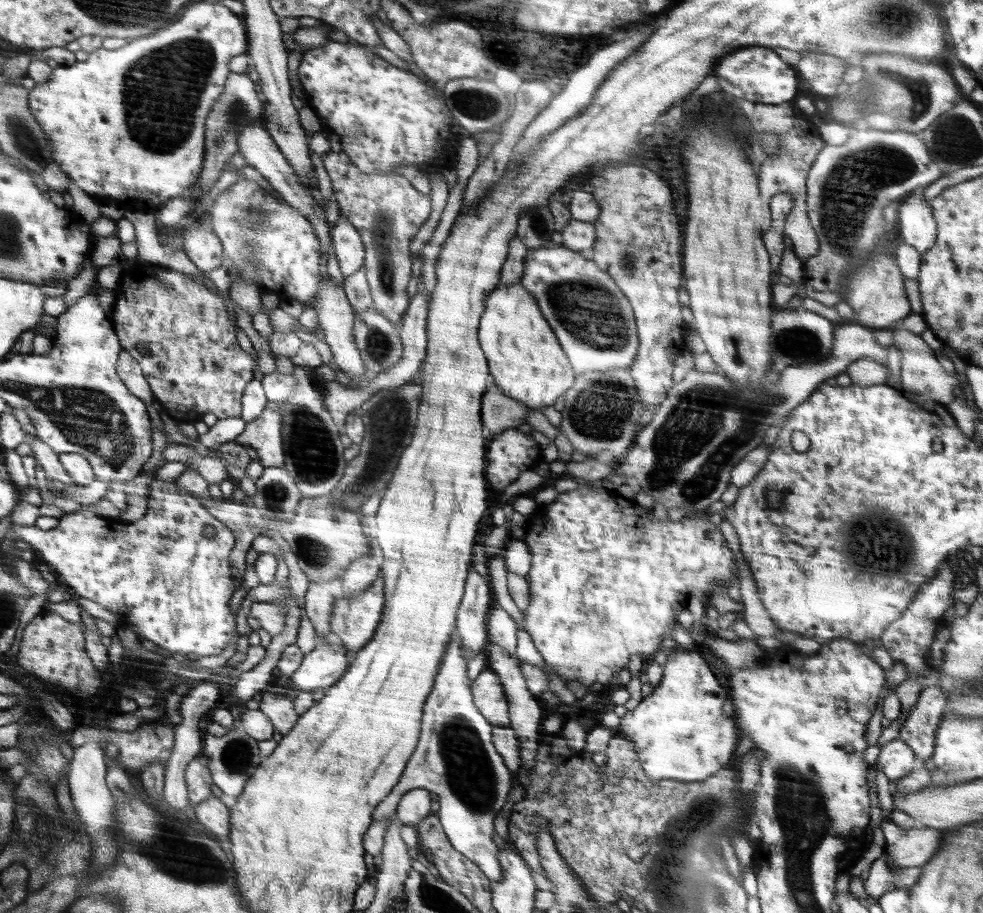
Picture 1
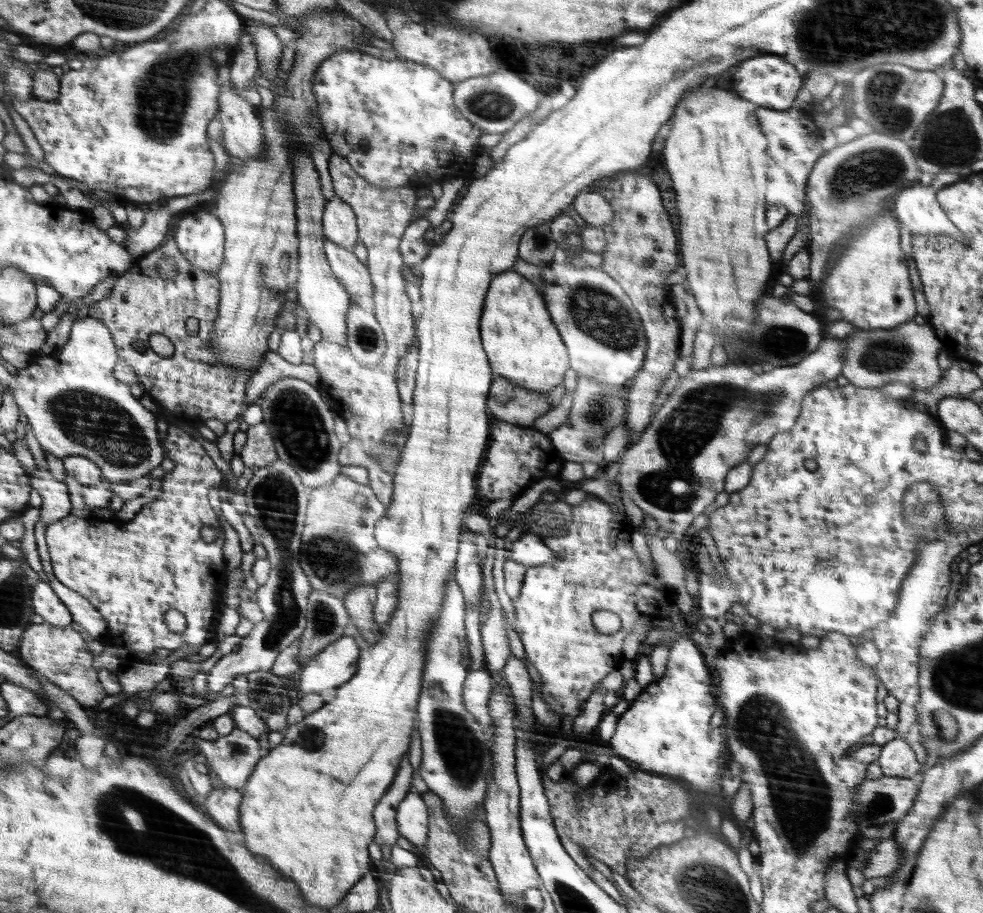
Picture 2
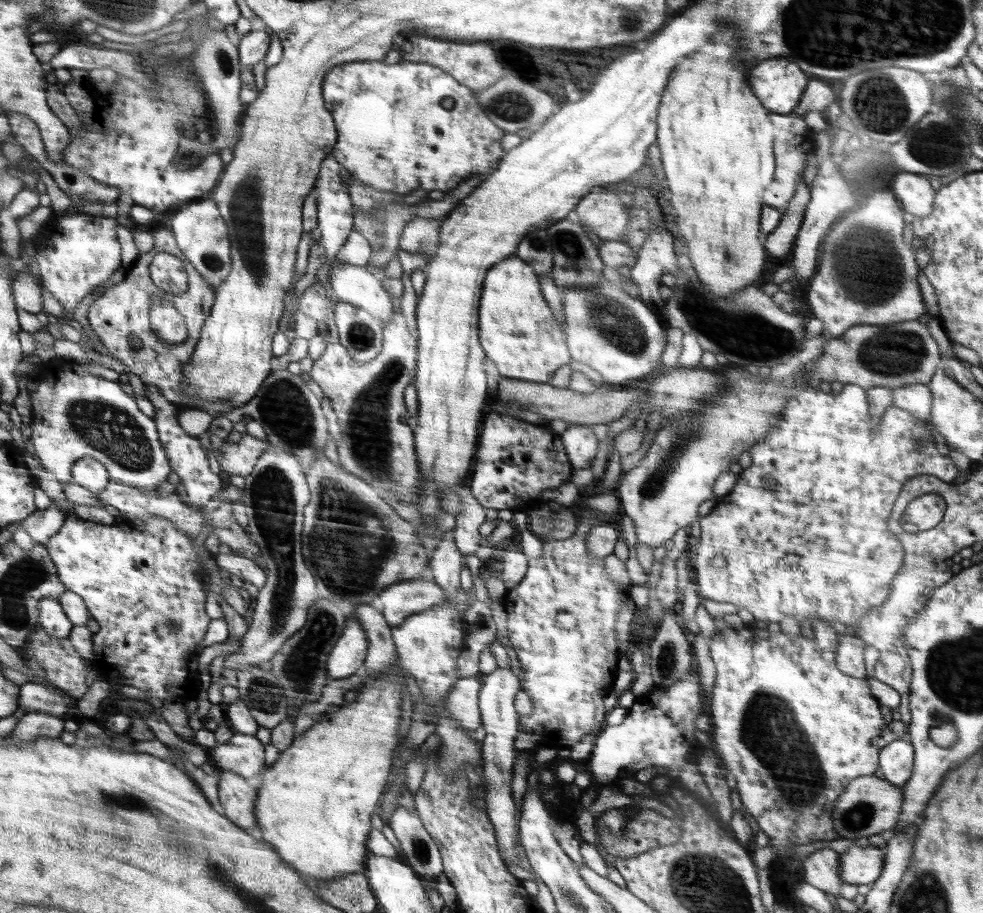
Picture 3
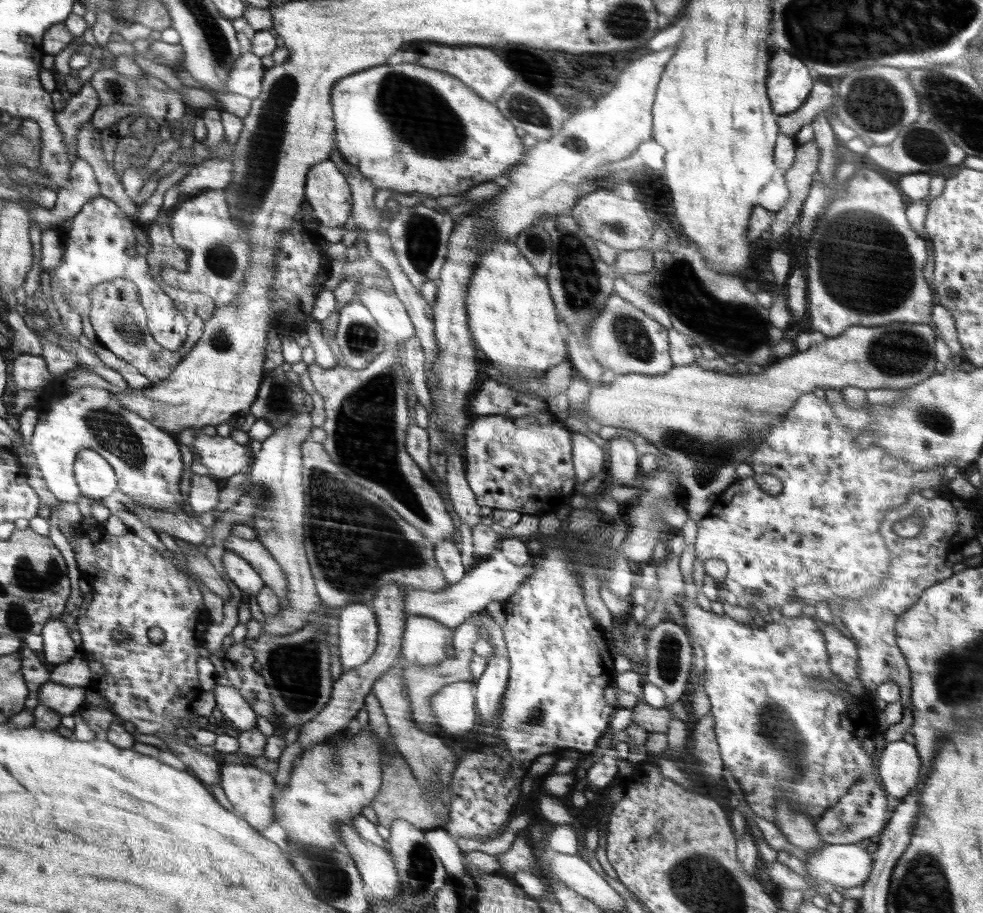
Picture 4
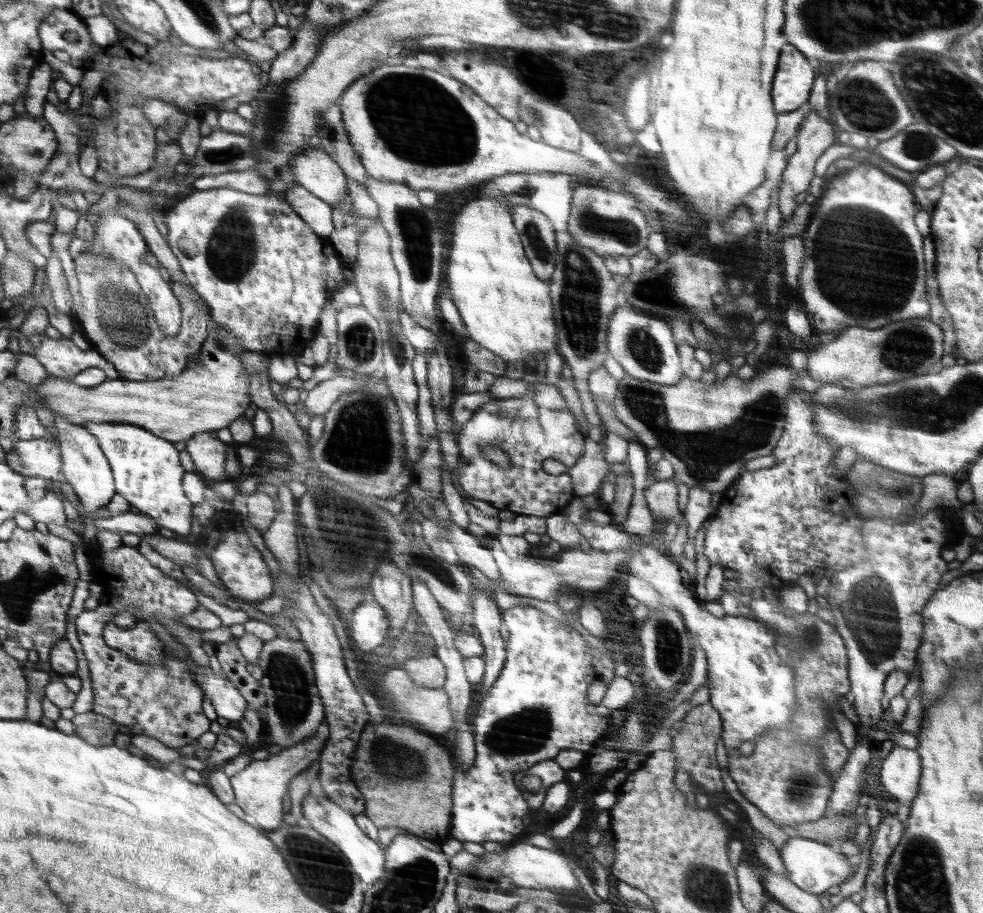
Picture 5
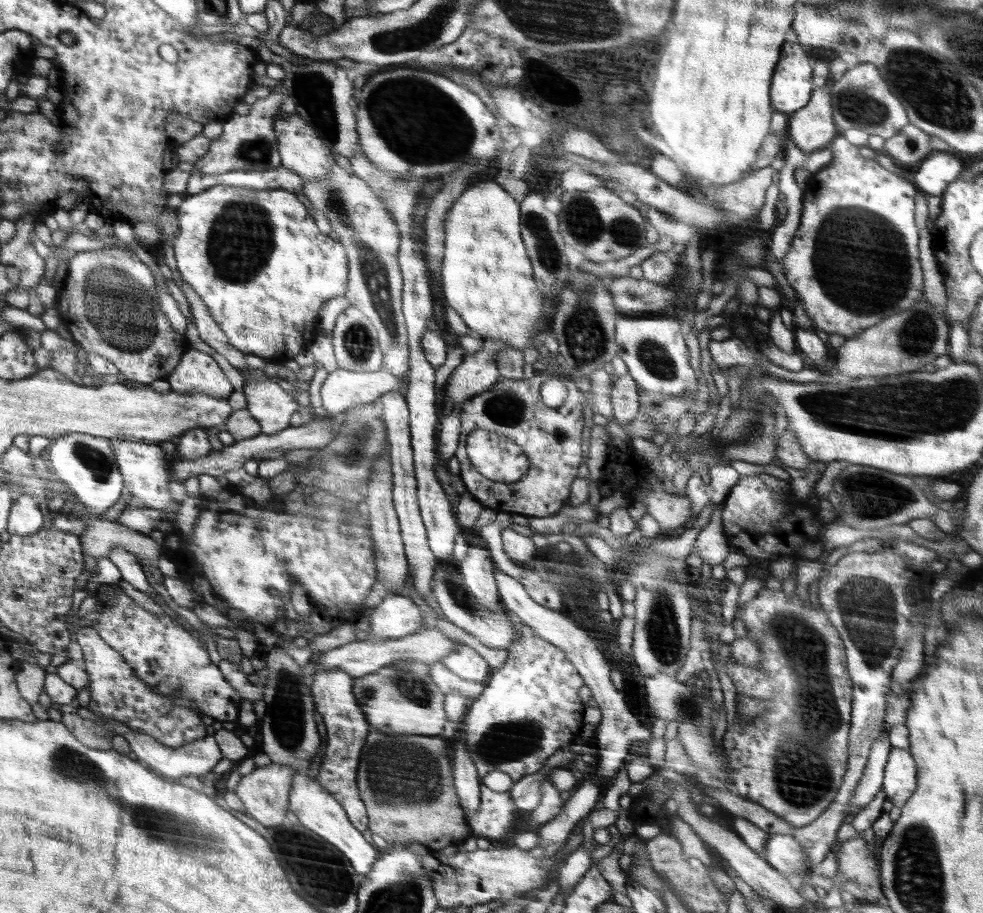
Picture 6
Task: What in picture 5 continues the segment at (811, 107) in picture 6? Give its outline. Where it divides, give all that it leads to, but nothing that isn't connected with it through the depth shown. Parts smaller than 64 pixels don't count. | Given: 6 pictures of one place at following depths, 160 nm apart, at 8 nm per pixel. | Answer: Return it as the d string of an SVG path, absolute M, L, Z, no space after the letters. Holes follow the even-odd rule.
M810 111L805 119L801 122L797 133L795 134L797 149L792 156L789 157L784 173L782 174L782 185L778 191L779 210L781 212L782 222L786 223L792 219L794 210L798 204L794 200L795 196L806 192L812 179L815 176L814 163L819 156L836 140L836 130L834 123L830 120L822 118L816 111Z

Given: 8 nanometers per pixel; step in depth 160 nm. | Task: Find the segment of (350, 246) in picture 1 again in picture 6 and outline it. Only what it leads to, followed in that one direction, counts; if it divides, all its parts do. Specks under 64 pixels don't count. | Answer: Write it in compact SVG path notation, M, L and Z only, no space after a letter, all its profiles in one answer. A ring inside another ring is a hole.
M280 109L274 116L273 129L276 135L277 147L281 156L281 166L296 172L309 181L325 179L333 165L333 153L326 148L317 137L316 131L308 126L298 114L284 114Z

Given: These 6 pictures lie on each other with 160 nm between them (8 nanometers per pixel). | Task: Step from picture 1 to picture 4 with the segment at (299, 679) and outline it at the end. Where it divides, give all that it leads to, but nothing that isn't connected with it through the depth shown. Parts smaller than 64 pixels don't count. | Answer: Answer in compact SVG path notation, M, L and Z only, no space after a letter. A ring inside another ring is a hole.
M352 603L339 608L335 613L339 622L337 647L340 648L340 663L343 665L345 673L367 663L375 655L379 636L378 617L372 606L366 603Z

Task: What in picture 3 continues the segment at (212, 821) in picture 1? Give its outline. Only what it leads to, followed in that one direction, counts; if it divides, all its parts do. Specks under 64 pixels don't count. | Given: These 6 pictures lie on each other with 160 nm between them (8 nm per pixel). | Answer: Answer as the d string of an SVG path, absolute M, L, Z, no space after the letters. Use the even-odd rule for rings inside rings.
M221 770L221 777L219 780L219 801L220 812L223 813L228 820L231 820L240 828L254 828L256 826L255 802L257 799L257 789L248 784L248 779L236 774L232 771Z

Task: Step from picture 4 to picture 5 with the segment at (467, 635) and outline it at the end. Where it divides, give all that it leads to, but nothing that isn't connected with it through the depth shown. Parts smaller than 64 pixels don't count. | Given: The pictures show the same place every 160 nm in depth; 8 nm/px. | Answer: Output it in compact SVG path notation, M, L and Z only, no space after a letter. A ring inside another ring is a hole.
M421 656L418 659L408 659L400 664L417 685L424 688L443 688L446 680L446 667L436 656Z

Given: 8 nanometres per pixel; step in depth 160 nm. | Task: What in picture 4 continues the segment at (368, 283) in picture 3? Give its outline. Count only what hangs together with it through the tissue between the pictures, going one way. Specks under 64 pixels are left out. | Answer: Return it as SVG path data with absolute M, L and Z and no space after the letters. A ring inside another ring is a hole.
M376 287L361 288L353 300L367 305L371 315L388 334L390 340L404 344L416 331L403 302L396 294L388 294Z

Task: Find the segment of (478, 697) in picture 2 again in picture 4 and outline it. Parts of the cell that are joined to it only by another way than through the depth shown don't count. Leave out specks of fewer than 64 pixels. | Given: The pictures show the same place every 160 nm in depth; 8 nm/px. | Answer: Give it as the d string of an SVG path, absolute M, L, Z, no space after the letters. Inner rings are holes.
M458 681L435 692L429 701L438 728L457 736L476 729L479 723L475 695L474 681Z

